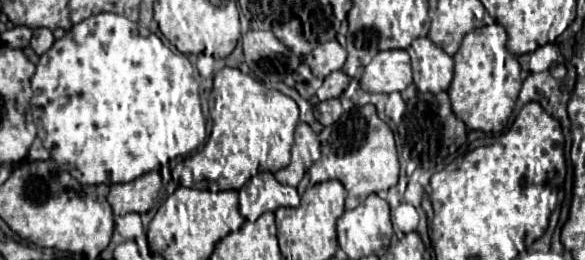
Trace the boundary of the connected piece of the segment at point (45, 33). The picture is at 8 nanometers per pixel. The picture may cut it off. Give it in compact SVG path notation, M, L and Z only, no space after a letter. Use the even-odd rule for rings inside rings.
M36 29L30 41L30 47L34 49L36 55L42 55L52 47L52 43L54 43L54 35L50 29Z

